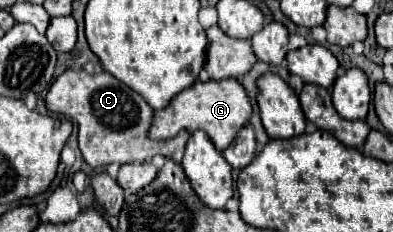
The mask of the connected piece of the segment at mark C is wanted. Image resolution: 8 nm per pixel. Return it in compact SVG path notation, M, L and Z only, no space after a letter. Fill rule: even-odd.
M67 69L53 81L45 103L49 111L61 113L79 125L79 149L91 167L103 167L111 163L141 163L155 155L171 157L175 163L181 163L189 133L183 129L171 141L151 141L147 131L151 127L153 109L143 97L139 97L107 71L89 75L83 69Z

